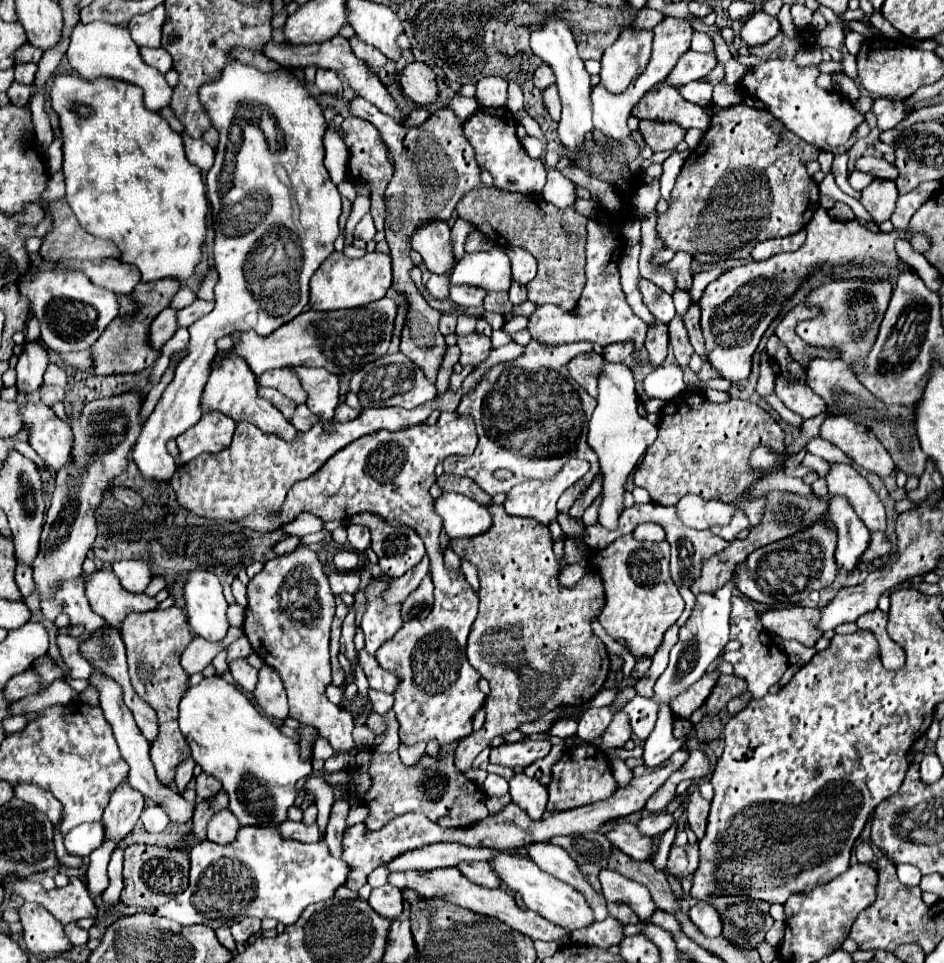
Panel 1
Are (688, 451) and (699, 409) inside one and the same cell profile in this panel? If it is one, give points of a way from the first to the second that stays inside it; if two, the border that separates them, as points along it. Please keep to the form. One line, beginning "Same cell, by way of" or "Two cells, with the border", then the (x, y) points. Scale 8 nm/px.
Same cell, by way of (690, 430)

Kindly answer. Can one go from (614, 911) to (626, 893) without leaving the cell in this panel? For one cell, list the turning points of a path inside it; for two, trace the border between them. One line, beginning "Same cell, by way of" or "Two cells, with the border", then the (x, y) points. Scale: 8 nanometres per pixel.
Two cells, with the border (608, 904), (614, 902), (626, 903), (627, 905), (629, 905), (631, 909), (633, 909), (635, 913), (638, 913), (640, 922)

